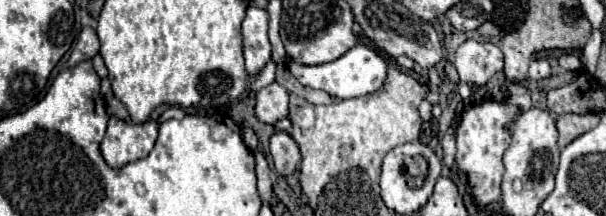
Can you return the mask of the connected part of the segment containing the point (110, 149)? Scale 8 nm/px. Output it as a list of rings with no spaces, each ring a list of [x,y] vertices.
[[[112,116],[104,140],[100,142],[100,154],[110,168],[122,168],[134,160],[146,158],[154,148],[156,136],[158,124],[154,120],[134,124]]]

